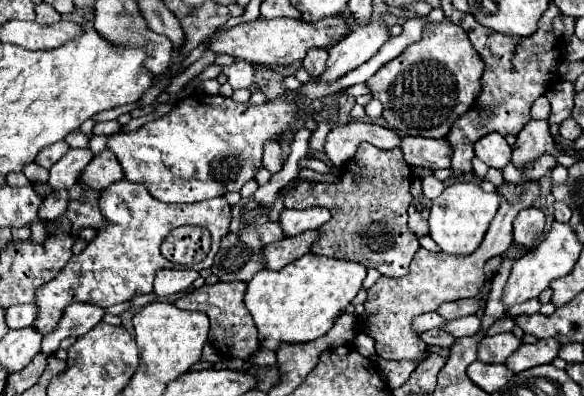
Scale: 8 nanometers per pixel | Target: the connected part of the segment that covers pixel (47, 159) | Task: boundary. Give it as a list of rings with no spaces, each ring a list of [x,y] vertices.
[[[60,141],[60,143],[54,143],[52,147],[46,147],[44,151],[40,151],[40,155],[36,157],[36,163],[40,165],[40,167],[46,167],[46,169],[50,169],[64,153],[68,153],[68,145],[64,143],[64,141]]]

